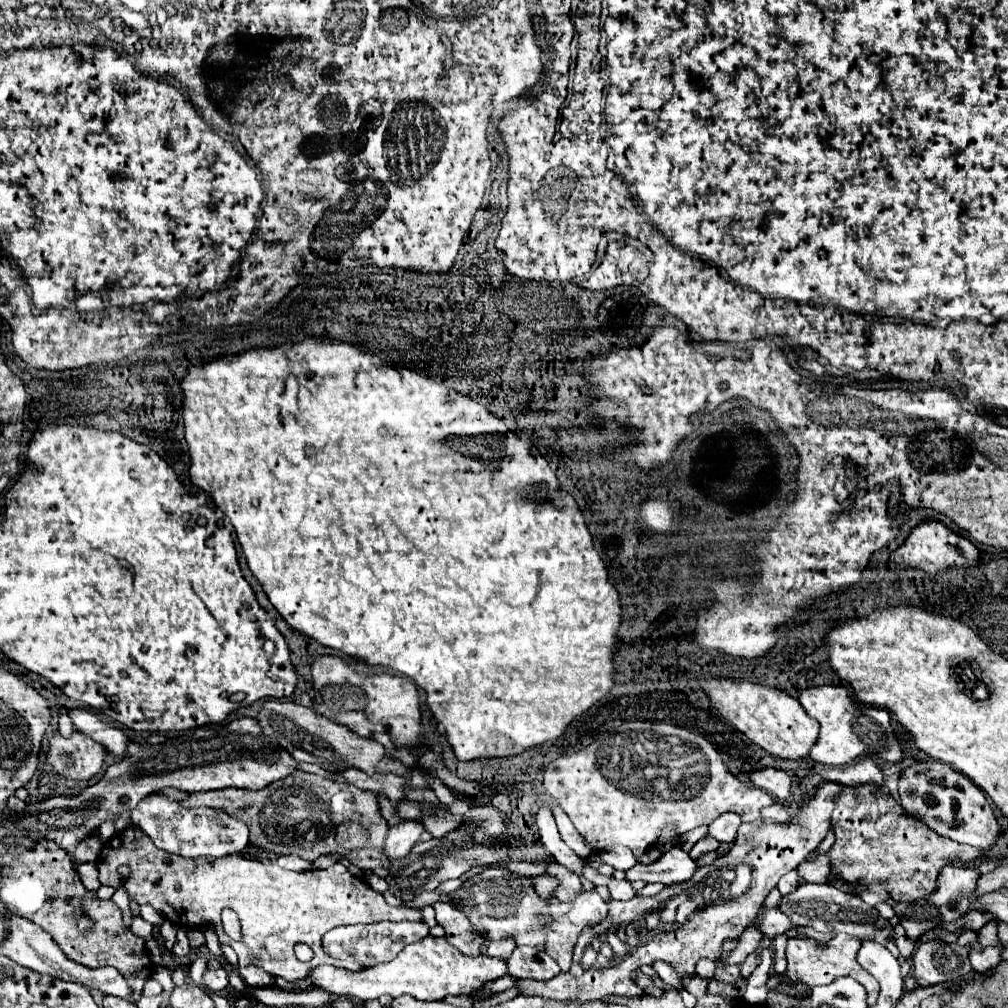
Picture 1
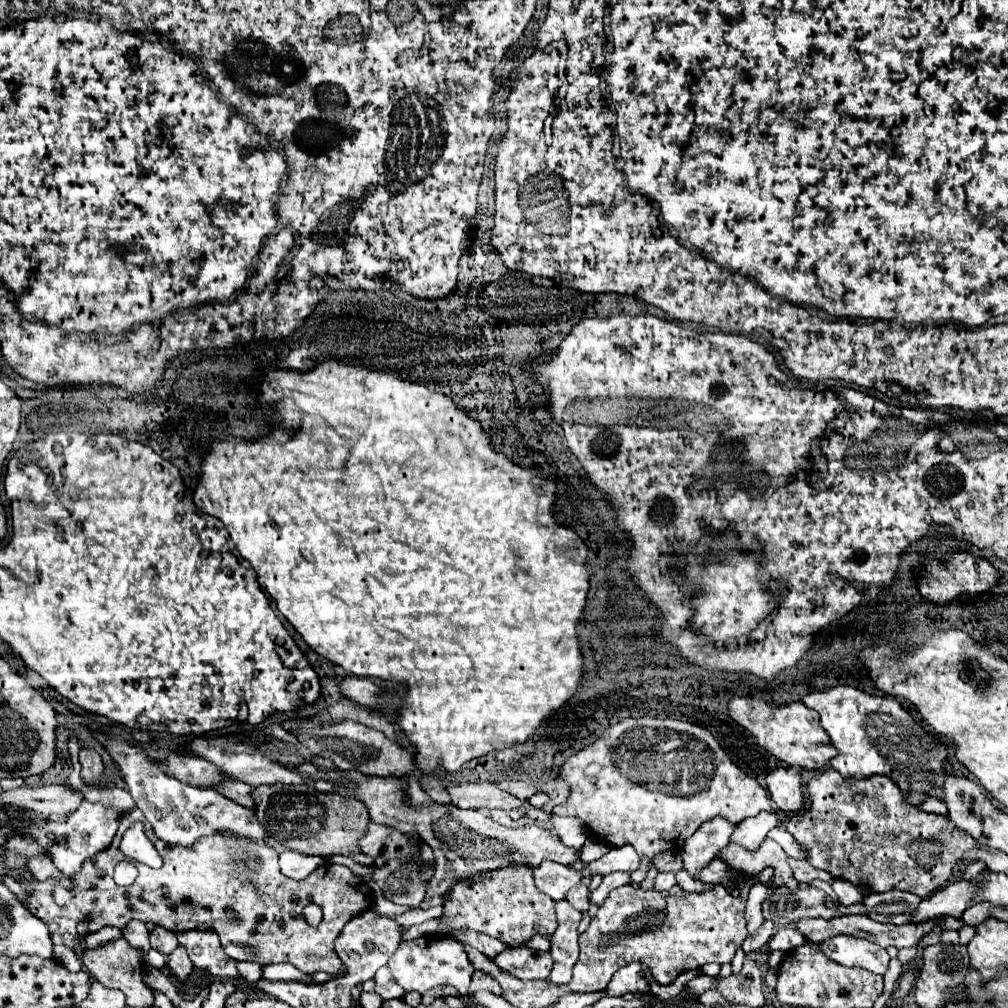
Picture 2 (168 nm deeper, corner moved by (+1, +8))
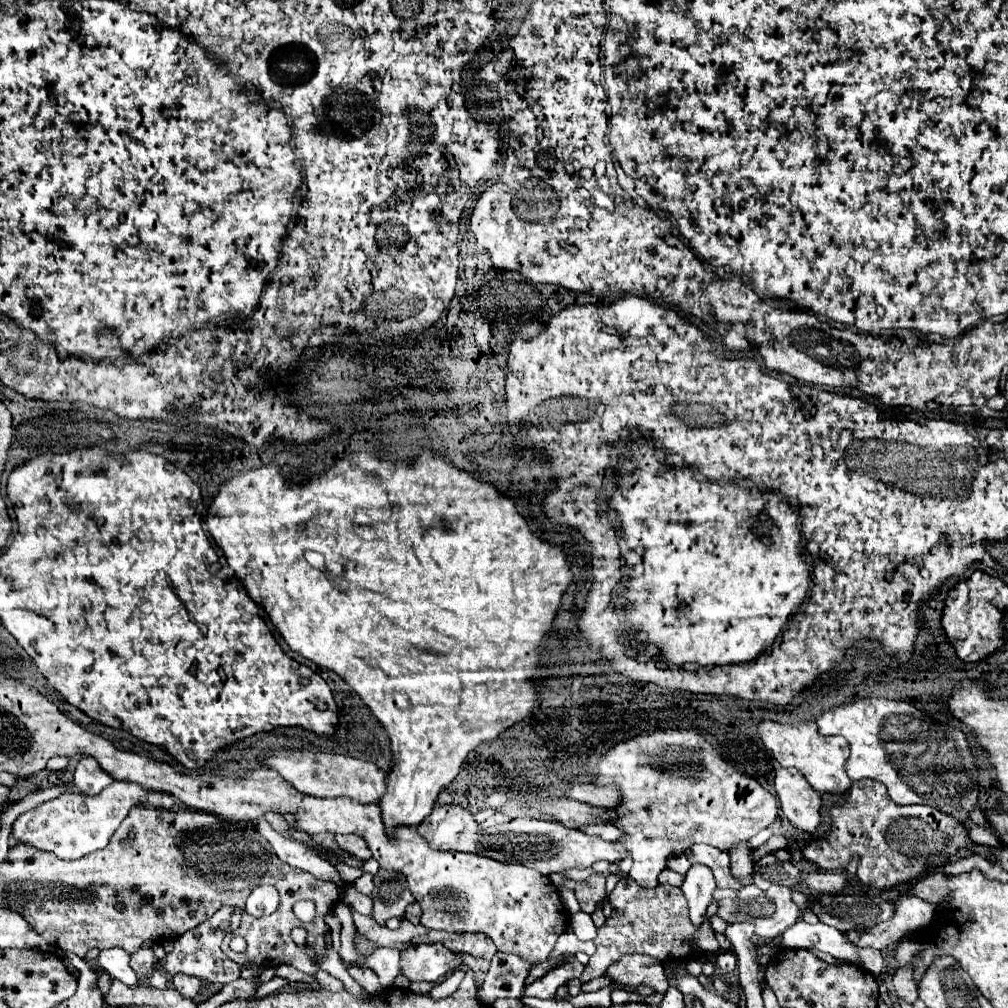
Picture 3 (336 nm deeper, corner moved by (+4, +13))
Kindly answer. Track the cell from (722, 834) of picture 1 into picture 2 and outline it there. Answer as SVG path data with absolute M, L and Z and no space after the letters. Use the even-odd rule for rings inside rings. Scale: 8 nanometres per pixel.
M709 819L705 821L683 845L681 859L683 869L695 877L697 871L701 871L705 865L709 865L719 849L723 849L733 833L733 823L727 819Z

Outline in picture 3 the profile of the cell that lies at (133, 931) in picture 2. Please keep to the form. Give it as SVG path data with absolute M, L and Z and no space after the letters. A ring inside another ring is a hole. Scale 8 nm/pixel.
M140 948L140 950L136 950L136 952L130 956L130 966L132 966L132 970L136 972L138 978L144 978L144 982L140 984L140 986L144 986L144 988L150 988L150 984L148 984L146 980L148 980L150 974L152 974L154 962L156 962L156 958L154 958L154 954L152 954L150 948Z

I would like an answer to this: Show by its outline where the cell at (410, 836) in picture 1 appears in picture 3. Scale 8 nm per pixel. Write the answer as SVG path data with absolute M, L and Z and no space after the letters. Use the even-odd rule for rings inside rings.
M336 834L336 844L346 850L348 854L352 856L358 856L360 860L368 860L370 858L370 850L364 842L364 838L358 838L354 834L348 834L348 836L342 836L342 834Z

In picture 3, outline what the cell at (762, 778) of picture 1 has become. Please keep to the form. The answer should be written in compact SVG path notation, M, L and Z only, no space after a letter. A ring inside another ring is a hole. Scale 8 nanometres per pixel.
M780 768L774 778L774 788L790 824L802 836L816 836L822 826L820 794L794 768Z

